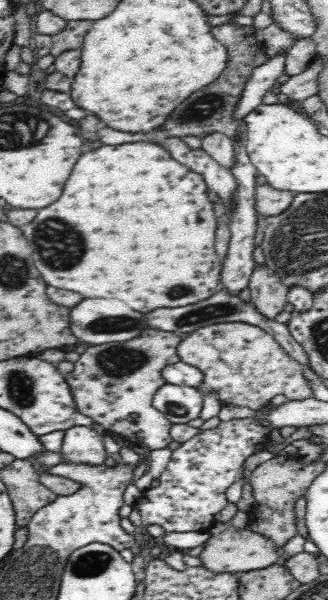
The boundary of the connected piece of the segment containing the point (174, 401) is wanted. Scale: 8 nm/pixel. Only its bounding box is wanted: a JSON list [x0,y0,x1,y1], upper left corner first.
[155,383,203,424]

